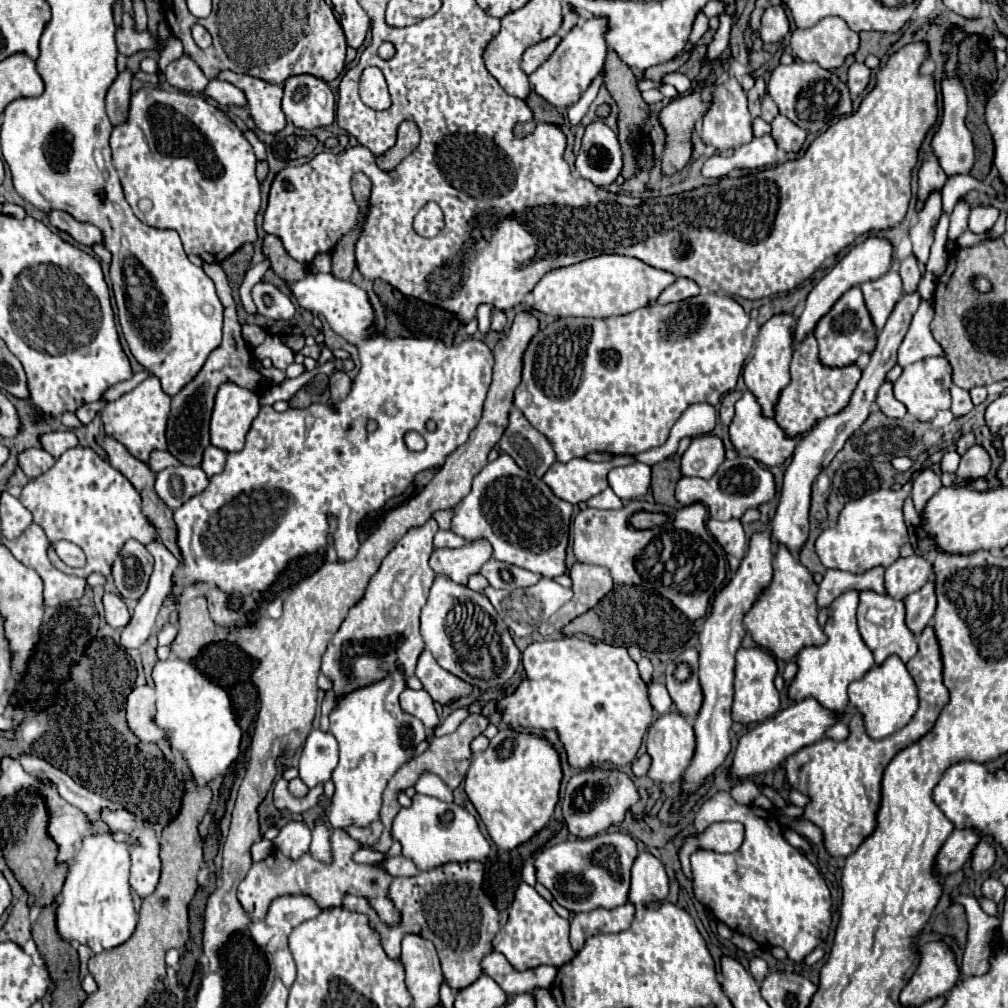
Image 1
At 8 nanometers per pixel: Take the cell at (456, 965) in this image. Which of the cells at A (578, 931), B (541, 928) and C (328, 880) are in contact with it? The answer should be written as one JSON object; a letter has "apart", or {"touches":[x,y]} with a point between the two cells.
{"A":"apart","B":{"touches":[493,938]},"C":{"touches":[374,909]}}

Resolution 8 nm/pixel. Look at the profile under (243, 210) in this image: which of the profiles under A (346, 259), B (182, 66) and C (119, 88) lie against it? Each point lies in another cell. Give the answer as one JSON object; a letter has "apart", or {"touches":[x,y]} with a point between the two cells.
{"A":"apart","B":{"touches":[188,92]},"C":{"touches":[128,113]}}

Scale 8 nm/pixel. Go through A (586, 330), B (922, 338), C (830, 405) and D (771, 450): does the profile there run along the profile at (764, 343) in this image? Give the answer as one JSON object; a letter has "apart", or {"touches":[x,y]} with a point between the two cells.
{"A":{"touches":[751,355]},"B":"apart","C":{"touches":[787,383]},"D":{"touches":[759,404]}}

